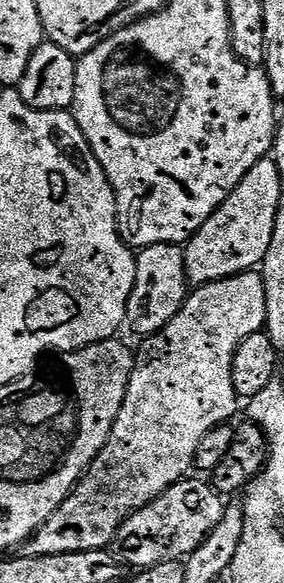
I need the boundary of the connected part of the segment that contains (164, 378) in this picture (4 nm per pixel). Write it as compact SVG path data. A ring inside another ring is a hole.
M259 271L240 272L237 276L231 276L225 280L215 280L209 284L199 285L184 301L182 310L178 310L175 318L166 325L164 329L156 333L155 336L149 336L143 341L144 344L138 348L138 355L134 360L132 377L128 383L126 390L126 398L120 407L118 418L112 427L112 433L108 436L107 442L102 446L102 450L94 458L94 462L88 468L88 471L81 476L80 481L72 487L72 493L62 502L62 506L58 506L58 510L49 520L43 524L31 540L27 541L26 552L30 556L49 556L50 554L70 554L71 552L99 552L107 549L111 545L112 540L116 536L116 532L120 528L120 523L129 516L131 512L135 512L137 508L146 506L154 498L161 496L171 484L176 484L180 480L185 479L189 475L190 469L196 463L196 451L198 450L198 442L202 442L202 438L206 438L206 434L210 434L210 430L214 430L220 424L229 423L236 412L236 403L238 397L234 390L234 382L232 381L232 363L234 362L234 354L238 350L238 346L246 338L250 338L250 334L261 331L264 328L264 319L266 318L266 290L264 289L264 280L261 278Z

